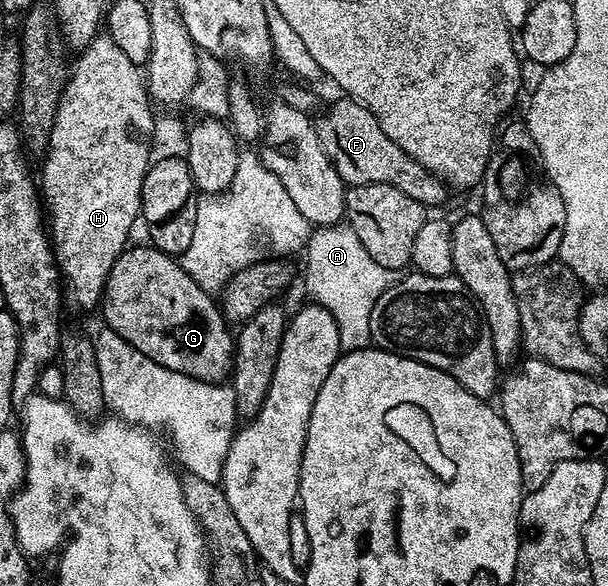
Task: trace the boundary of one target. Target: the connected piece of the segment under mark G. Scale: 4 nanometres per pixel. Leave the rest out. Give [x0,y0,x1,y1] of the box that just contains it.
[100,245,235,384]

